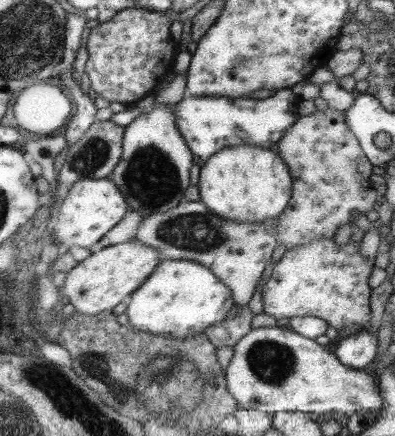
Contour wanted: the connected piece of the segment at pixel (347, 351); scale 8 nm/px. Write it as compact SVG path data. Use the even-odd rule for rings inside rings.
M367 327L358 333L342 337L335 354L342 364L350 368L362 369L374 360L378 350L378 338L372 331L368 331Z

